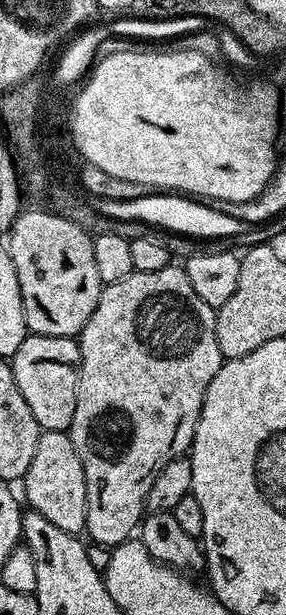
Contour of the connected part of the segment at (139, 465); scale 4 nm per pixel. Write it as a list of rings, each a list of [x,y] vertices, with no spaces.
[[[172,263],[161,267],[161,271],[145,271],[144,273],[133,272],[125,279],[121,279],[112,285],[104,285],[101,295],[97,299],[97,307],[93,307],[93,315],[89,315],[89,319],[85,323],[83,332],[78,334],[77,340],[79,342],[79,382],[77,383],[77,403],[73,411],[73,423],[70,427],[71,442],[73,447],[77,447],[77,455],[81,455],[81,467],[85,467],[85,495],[87,496],[87,514],[85,515],[85,523],[87,524],[85,533],[86,536],[91,536],[90,540],[97,545],[105,545],[114,547],[119,545],[122,541],[128,540],[138,530],[139,522],[145,516],[145,506],[147,503],[147,496],[149,495],[149,487],[153,487],[153,479],[157,479],[157,475],[163,468],[173,459],[184,456],[190,450],[193,439],[195,438],[195,428],[199,422],[201,415],[201,407],[205,399],[205,391],[209,387],[209,383],[213,383],[213,375],[217,375],[217,371],[223,365],[225,360],[221,347],[217,347],[217,327],[215,326],[216,310],[209,303],[205,303],[205,299],[201,299],[201,295],[197,295],[197,291],[193,291],[193,283],[189,283],[187,278],[186,268],[177,267],[178,264]]]

